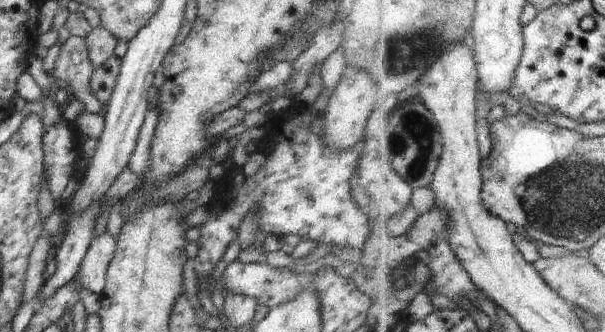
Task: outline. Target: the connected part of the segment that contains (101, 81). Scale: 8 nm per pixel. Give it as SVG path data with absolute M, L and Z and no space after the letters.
M118 40L114 54L107 62L93 72L93 79L90 81L90 90L103 105L107 103L115 87L126 49L127 42Z

